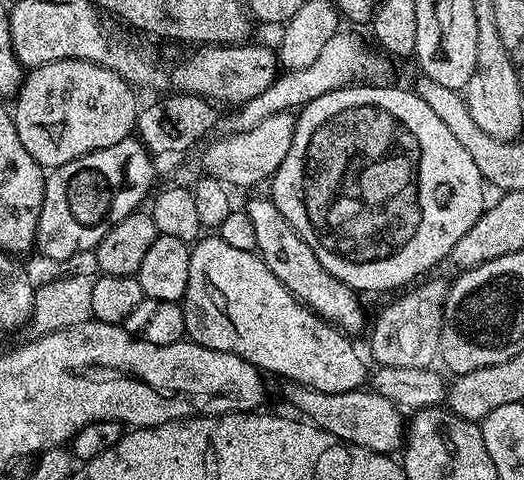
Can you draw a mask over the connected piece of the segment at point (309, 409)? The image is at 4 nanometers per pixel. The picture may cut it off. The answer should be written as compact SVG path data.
M288 382L283 386L285 398L300 411L297 413L317 428L334 434L334 438L385 454L396 454L401 451L406 437L406 420L394 401L382 398L382 394L371 390L322 394L322 390L314 390L301 384Z

